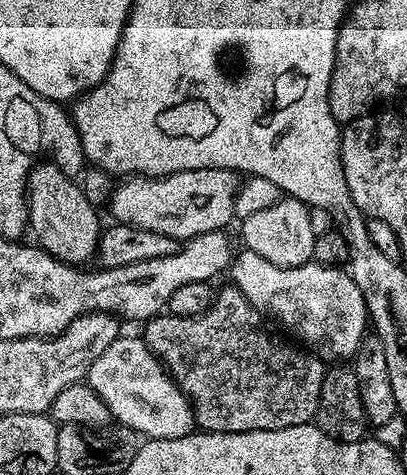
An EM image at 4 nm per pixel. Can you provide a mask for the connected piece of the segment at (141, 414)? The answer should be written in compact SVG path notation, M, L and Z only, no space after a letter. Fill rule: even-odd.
M120 337L93 361L85 380L97 397L105 401L108 416L116 424L137 432L147 439L172 439L185 437L196 430L195 415L191 412L191 401L176 385L167 368L147 348L142 338Z

